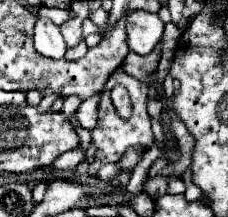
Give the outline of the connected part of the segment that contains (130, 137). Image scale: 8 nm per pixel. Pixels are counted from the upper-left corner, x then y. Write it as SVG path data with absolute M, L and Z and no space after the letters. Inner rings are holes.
M121 67L109 77L109 81L107 81L107 85L105 85L105 93L103 93L103 97L101 97L101 105L99 105L99 123L97 123L97 127L91 131L93 143L99 147L99 151L97 151L97 155L93 157L93 161L91 161L91 165L89 165L89 175L95 177L95 173L101 169L101 165L119 161L119 159L123 157L123 153L125 153L129 147L133 147L133 145L141 145L141 147L147 149L147 147L151 147L151 145L155 143L153 133L151 133L151 119L149 119L149 115L147 115L147 91L149 91L147 83L141 83L141 81L137 81L137 79L129 79L129 75L127 75ZM115 85L123 85L123 87L129 91L129 95L131 95L133 115L131 115L131 119L127 119L127 121L123 121L123 119L117 115L117 111L115 111L115 107L113 107L113 103L111 103L109 93L111 93L111 89L113 89Z

